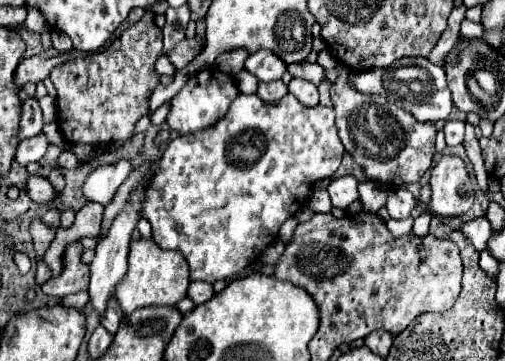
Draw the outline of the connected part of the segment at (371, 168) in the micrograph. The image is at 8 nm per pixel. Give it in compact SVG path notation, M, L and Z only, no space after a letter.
M341 70L337 80L331 84L331 102L337 112L339 138L355 164L361 166L365 180L381 182L385 186L403 186L419 182L419 178L429 170L437 134L433 122L419 122L409 112L387 102L383 96L357 90L349 82L347 70Z

